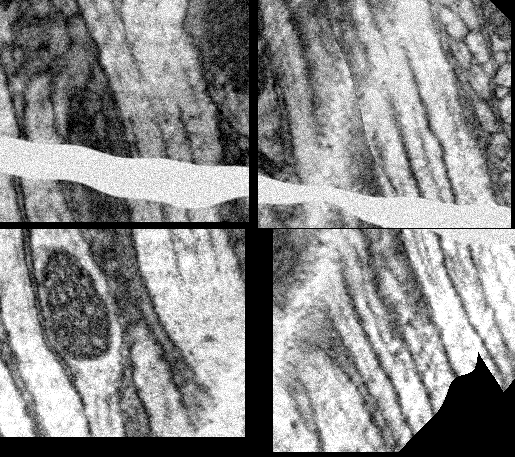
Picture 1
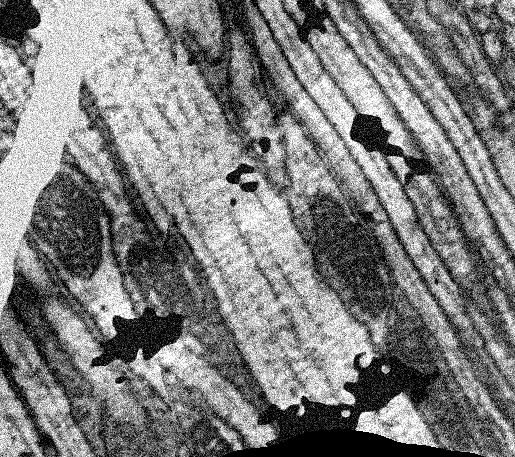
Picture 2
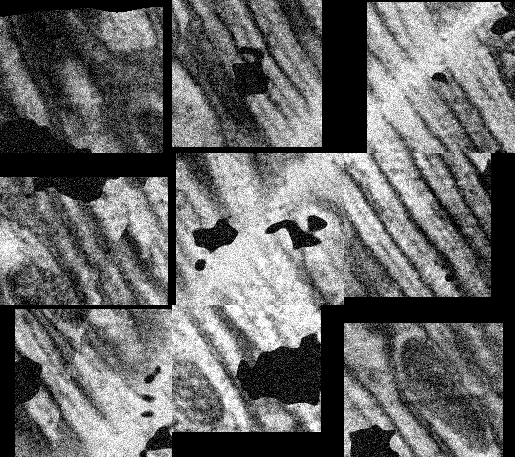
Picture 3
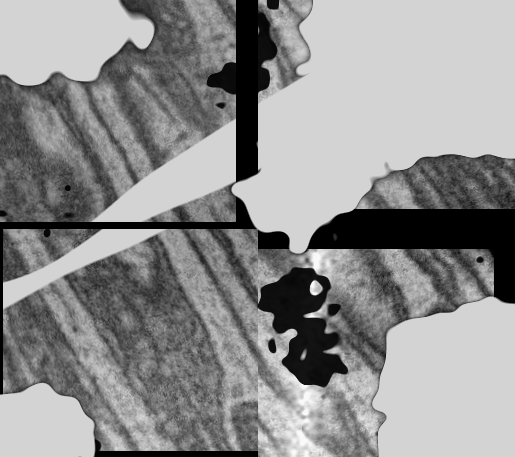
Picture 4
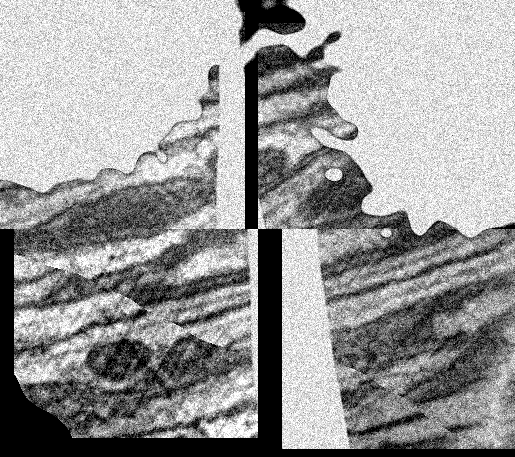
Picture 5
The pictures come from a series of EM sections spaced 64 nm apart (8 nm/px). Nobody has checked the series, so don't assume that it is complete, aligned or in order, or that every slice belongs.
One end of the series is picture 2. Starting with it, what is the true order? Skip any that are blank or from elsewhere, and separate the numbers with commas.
2, 1, 3, 4, 5

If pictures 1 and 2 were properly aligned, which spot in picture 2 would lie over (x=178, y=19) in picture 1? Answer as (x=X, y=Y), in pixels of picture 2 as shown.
(x=319, y=293)

